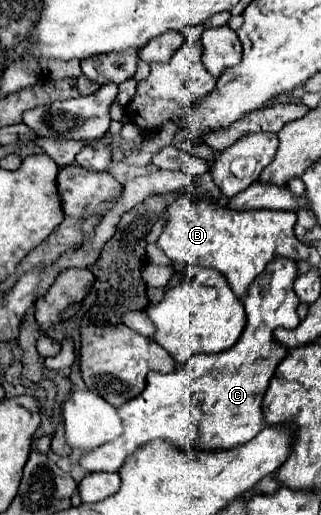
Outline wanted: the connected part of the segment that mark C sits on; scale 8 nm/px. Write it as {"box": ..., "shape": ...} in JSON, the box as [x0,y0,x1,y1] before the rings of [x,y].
{"box":[80,256,300,472],"shape":[[[274,256],[248,288],[244,298],[246,328],[240,340],[218,354],[194,354],[170,374],[150,372],[144,392],[118,408],[124,422],[122,436],[82,456],[80,466],[88,472],[118,472],[128,454],[156,438],[196,450],[230,450],[252,440],[266,426],[262,398],[276,366],[286,356],[286,348],[274,344],[274,328],[296,328],[300,322],[296,314],[300,300],[292,286],[296,274],[294,260]]]}

